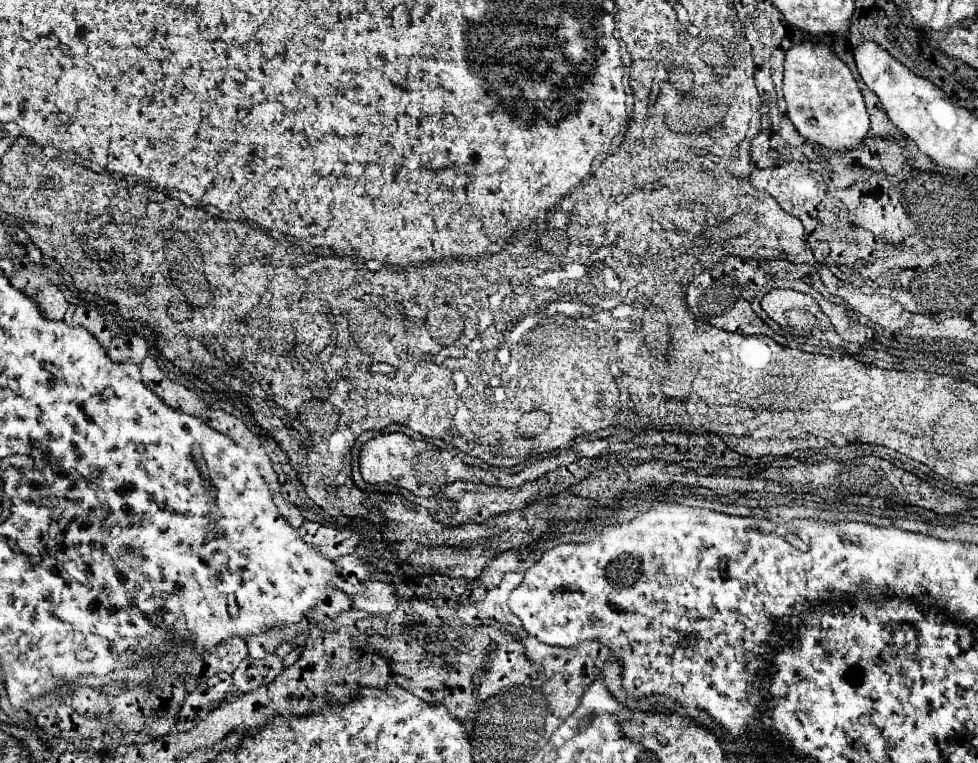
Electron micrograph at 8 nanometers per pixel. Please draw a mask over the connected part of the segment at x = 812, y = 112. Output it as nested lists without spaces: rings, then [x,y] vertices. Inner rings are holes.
[[[803,42],[785,56],[787,116],[797,132],[829,150],[855,150],[867,136],[869,114],[851,70],[825,44]]]

